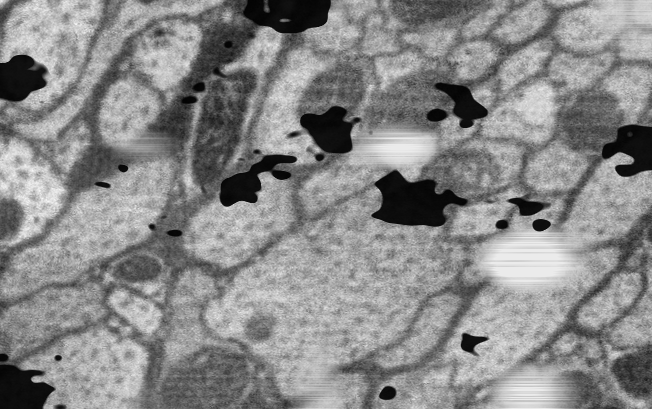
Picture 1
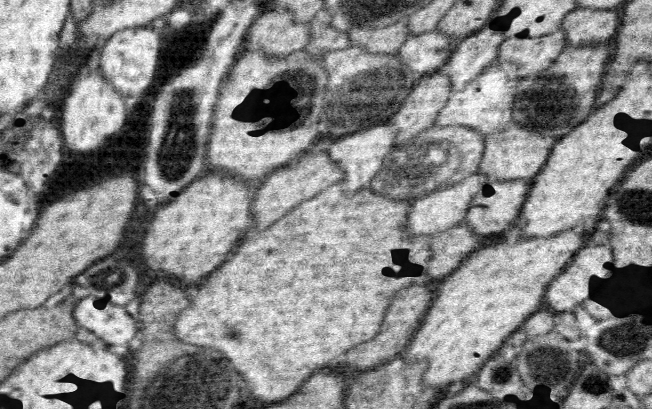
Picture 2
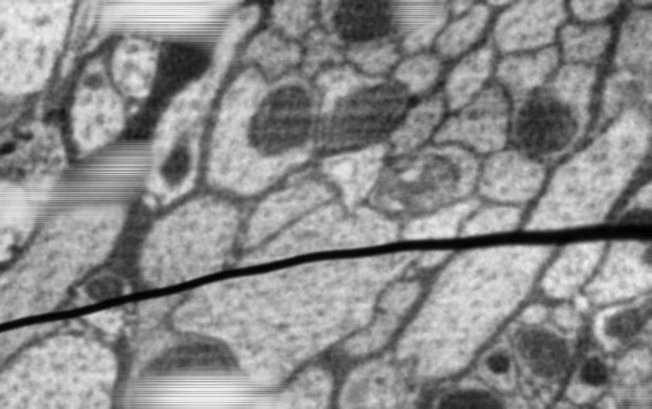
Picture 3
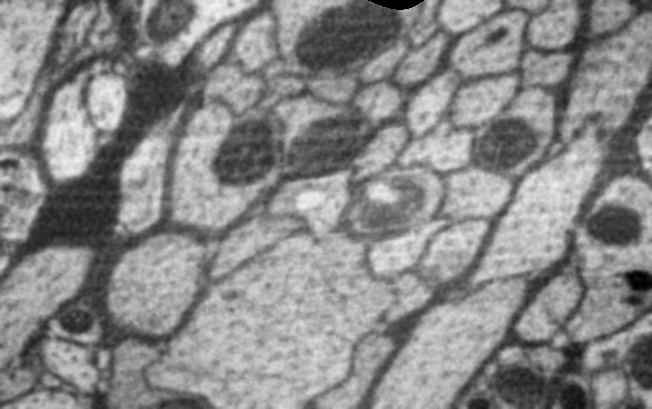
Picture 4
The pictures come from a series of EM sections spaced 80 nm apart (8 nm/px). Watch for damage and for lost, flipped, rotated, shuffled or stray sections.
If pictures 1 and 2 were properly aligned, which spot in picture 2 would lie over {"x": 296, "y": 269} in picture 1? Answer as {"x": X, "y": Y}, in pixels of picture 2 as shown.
{"x": 269, "y": 267}

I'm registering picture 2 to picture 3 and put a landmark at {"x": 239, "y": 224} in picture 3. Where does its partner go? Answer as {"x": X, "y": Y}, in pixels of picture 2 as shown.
{"x": 238, "y": 214}

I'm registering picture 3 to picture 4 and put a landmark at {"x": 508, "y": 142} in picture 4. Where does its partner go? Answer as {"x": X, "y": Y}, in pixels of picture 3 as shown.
{"x": 539, "y": 131}

